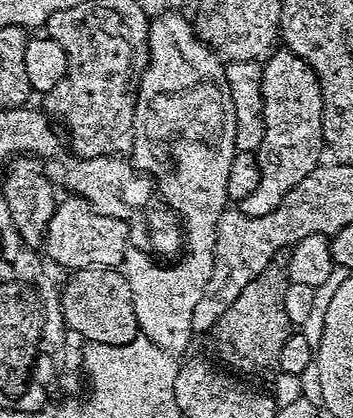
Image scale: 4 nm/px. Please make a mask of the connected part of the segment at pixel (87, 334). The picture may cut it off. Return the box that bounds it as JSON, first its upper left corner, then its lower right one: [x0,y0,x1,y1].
[61,267,138,347]

